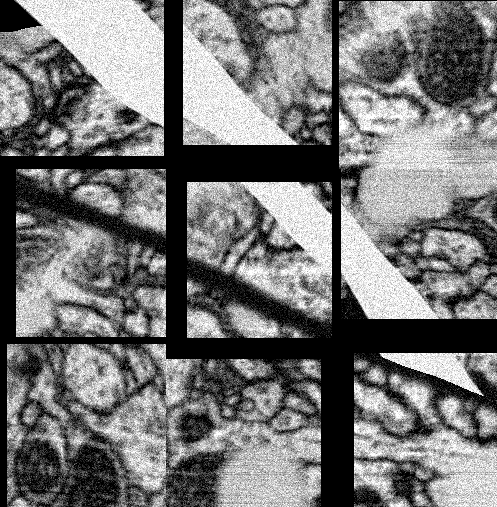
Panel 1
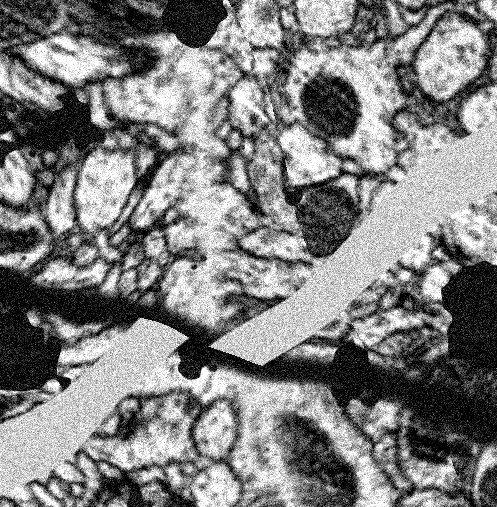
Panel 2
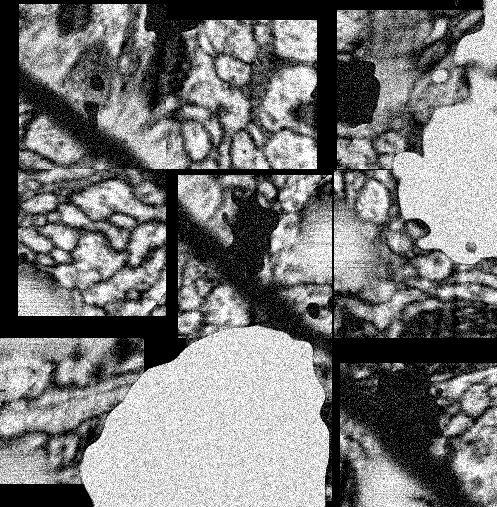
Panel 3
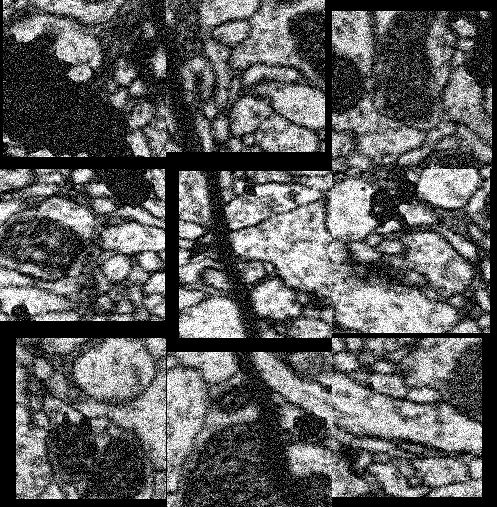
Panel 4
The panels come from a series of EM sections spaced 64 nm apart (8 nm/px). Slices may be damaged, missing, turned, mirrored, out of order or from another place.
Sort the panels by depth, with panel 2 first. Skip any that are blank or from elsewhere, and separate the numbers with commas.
2, 3, 1, 4

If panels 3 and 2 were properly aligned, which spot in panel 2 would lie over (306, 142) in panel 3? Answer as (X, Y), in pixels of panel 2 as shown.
(316, 143)

